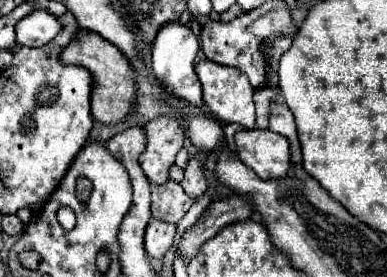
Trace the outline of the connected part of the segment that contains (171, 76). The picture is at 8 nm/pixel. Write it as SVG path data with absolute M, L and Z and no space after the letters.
M169 22L169 24L161 26L161 30L157 32L157 38L153 42L151 70L157 80L163 80L169 86L169 92L173 96L183 98L183 100L193 100L193 106L203 106L199 78L193 70L197 50L199 50L199 42L197 42L197 36L191 32L191 28L181 22Z

